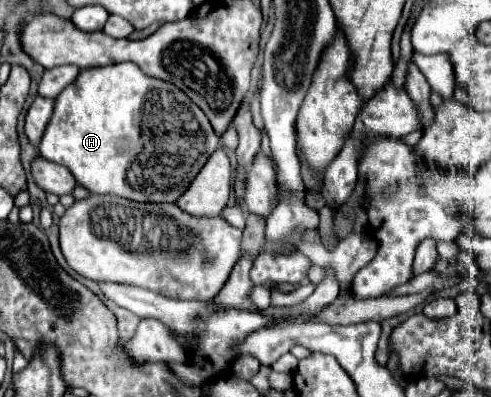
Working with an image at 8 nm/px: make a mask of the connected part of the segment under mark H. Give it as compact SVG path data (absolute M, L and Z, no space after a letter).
M120 62L120 64L112 64L112 66L80 70L78 78L58 94L56 108L52 112L50 124L44 130L44 136L42 136L42 142L40 142L38 148L40 148L42 158L66 166L74 174L76 182L80 186L84 186L90 194L114 194L114 196L128 198L128 200L134 200L134 202L176 202L184 194L184 190L190 186L190 182L196 178L196 174L202 170L202 166L212 156L212 152L220 148L220 136L216 136L216 132L212 130L212 126L210 126L208 118L204 116L204 112L180 88L176 88L170 82L144 76L142 70L134 62Z

